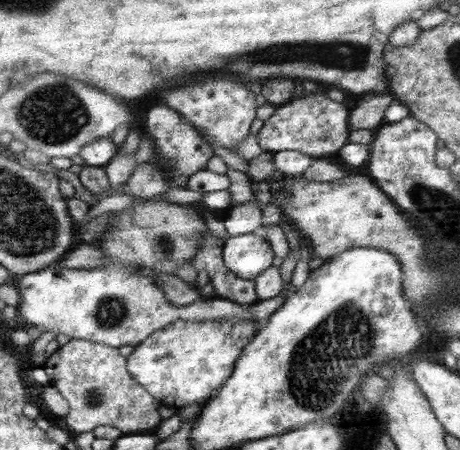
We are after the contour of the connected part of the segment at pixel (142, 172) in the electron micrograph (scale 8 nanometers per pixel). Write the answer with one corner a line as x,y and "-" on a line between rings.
150,162
137,165
132,171
131,178
122,184
121,189
122,194
134,196
136,205
123,211
108,212
108,215
111,216
108,217
106,229
99,234
95,242
92,242
106,256
107,264
94,269
68,269
67,267
52,266
42,272
36,271
23,275
18,283
21,302
17,308
21,320
34,327
44,327
46,332
52,331
56,335
63,333
70,338
88,339
88,341
106,344
113,348
118,348
120,343
138,345
150,334
154,334
155,331
162,330
164,326
176,321
203,322
234,318
235,320
254,319
264,325
269,316
285,302
285,297
289,294
288,284
283,285
277,296
267,300
258,300
250,306
213,298
208,301
199,300
182,307
172,305
167,300
165,293
155,284
150,271
173,275
176,269
180,269
186,263
191,263
196,252
200,250
200,236
205,232
203,214
194,205
161,200
159,197
166,190
168,187
164,181
163,172
156,165

